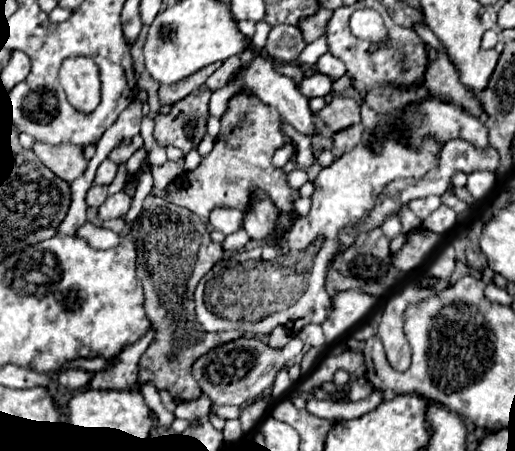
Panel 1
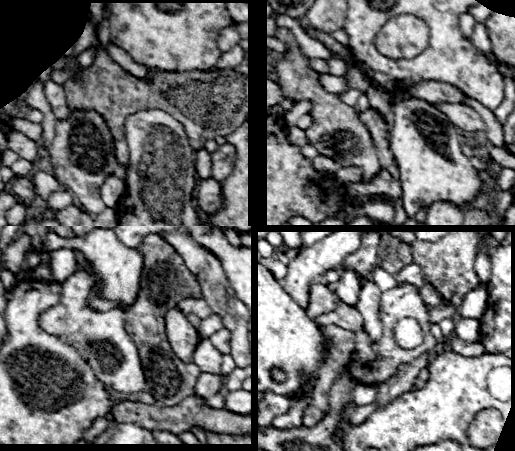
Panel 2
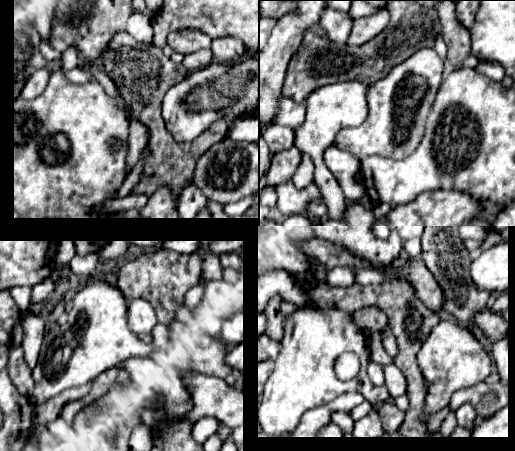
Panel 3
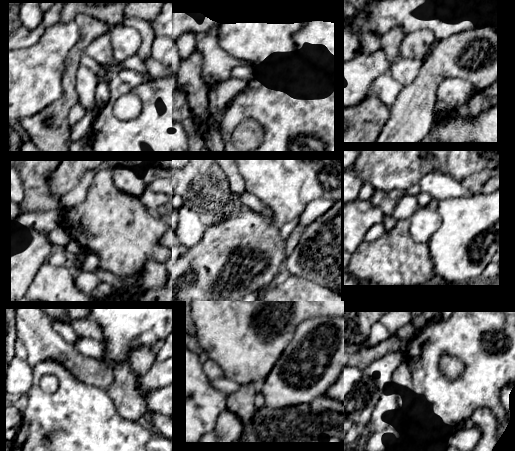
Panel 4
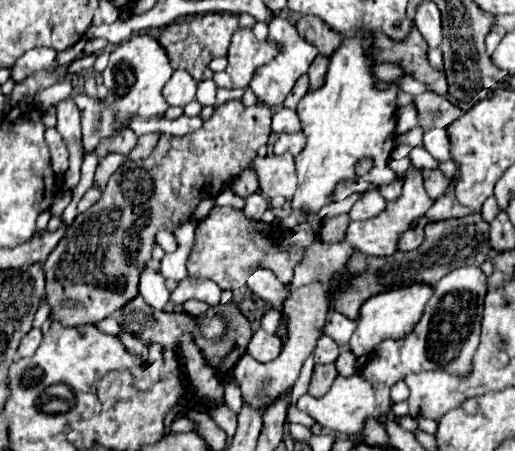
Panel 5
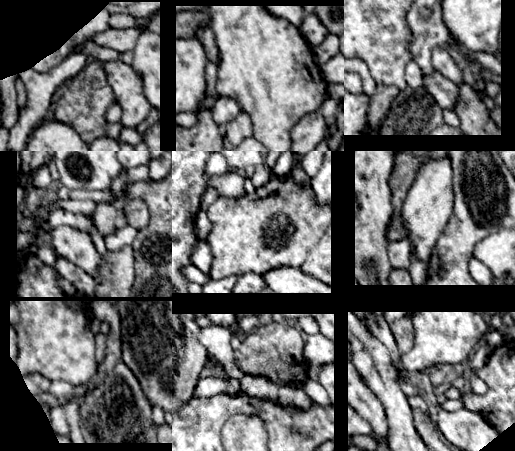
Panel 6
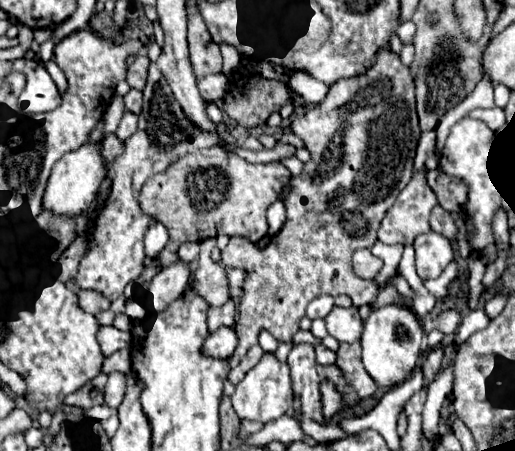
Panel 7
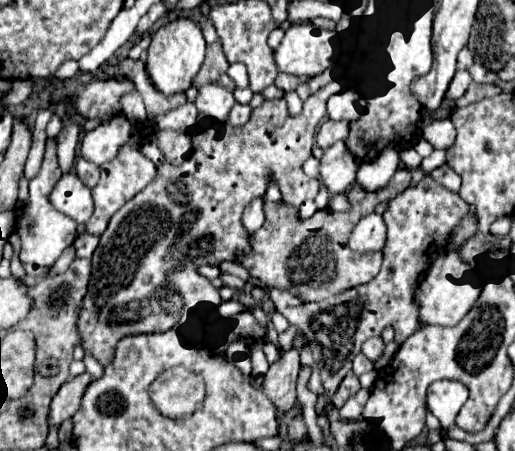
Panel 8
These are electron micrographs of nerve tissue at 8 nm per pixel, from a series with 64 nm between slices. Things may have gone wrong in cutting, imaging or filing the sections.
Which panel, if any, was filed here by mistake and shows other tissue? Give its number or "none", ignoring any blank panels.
none

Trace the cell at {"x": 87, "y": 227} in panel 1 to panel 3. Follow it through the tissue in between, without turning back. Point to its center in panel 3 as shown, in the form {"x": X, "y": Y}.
{"x": 77, "y": 77}

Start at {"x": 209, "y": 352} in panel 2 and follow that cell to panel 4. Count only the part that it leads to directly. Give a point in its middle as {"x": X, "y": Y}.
{"x": 125, "y": 40}

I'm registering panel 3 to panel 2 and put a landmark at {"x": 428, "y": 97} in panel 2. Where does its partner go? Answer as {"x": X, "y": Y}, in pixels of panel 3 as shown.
{"x": 28, "y": 369}

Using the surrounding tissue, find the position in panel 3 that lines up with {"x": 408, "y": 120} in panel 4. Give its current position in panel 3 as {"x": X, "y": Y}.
{"x": 264, "y": 93}

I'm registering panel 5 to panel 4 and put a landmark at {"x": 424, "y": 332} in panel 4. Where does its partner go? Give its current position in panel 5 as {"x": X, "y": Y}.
{"x": 56, "y": 202}

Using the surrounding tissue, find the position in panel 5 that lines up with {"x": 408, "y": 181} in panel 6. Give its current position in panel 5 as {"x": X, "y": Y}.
{"x": 397, "y": 278}

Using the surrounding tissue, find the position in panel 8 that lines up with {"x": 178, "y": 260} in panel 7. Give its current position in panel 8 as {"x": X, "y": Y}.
{"x": 357, "y": 199}

